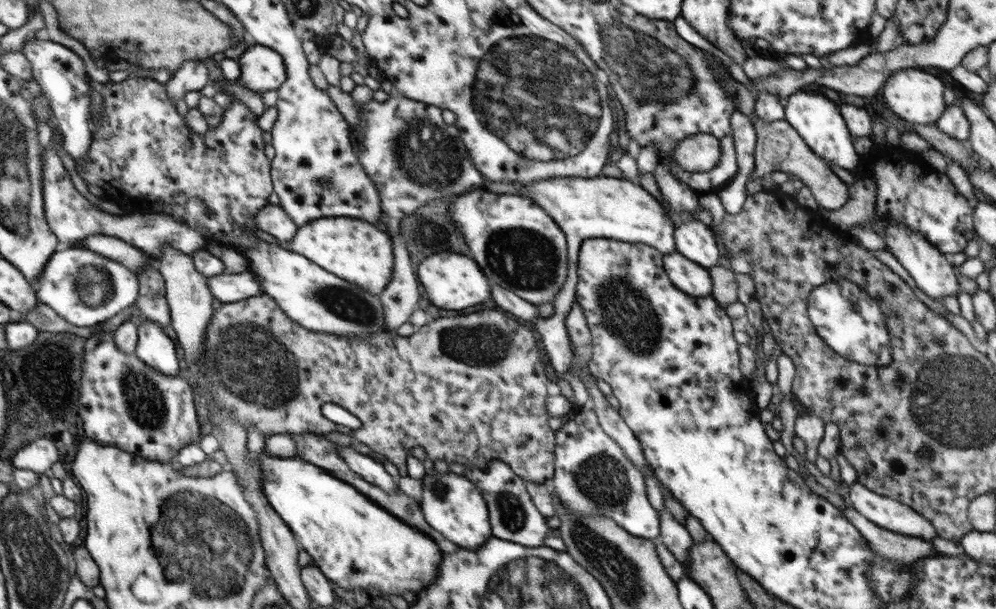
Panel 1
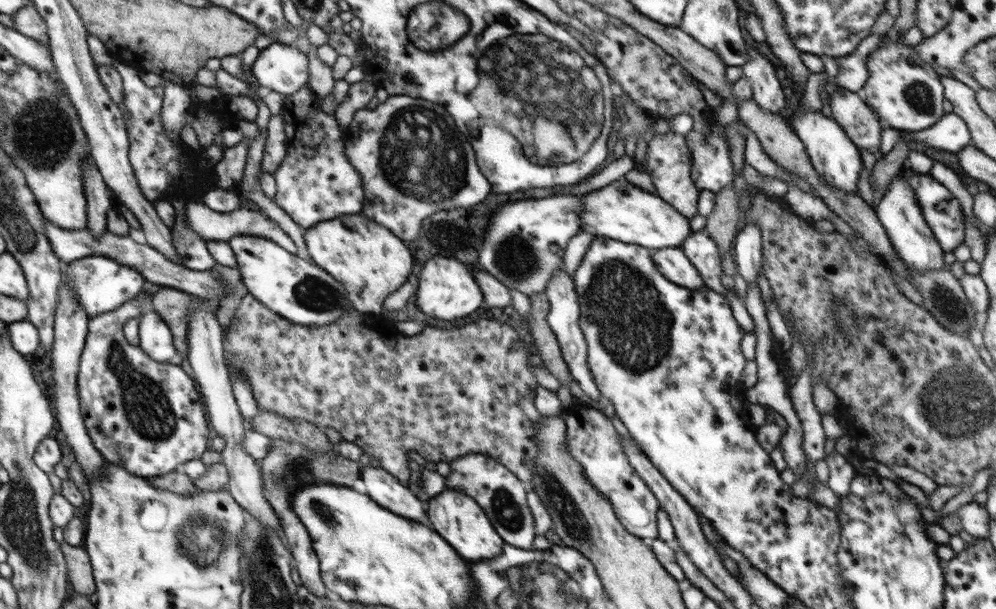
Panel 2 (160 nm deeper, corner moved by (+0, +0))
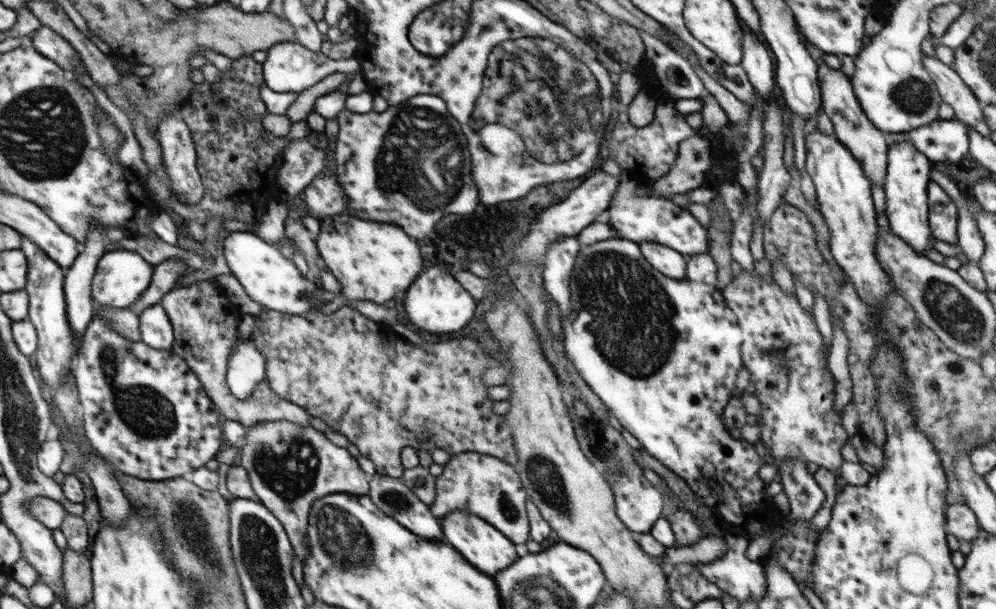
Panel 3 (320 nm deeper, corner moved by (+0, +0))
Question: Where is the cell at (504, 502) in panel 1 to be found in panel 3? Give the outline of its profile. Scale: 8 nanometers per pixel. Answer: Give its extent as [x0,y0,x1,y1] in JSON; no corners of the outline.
[431,452,531,549]

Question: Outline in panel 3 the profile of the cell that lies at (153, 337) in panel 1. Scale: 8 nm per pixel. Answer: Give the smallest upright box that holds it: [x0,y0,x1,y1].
[139,303,173,350]

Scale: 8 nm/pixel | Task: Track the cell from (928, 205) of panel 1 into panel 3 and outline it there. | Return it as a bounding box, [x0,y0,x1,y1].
[927,180,958,245]

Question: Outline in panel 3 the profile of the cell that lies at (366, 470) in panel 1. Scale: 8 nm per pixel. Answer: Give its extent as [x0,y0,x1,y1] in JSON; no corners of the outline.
[367,473,445,540]

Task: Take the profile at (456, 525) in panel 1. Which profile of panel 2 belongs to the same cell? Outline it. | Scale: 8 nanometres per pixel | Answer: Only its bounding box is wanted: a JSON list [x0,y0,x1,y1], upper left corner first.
[426,488,504,562]

